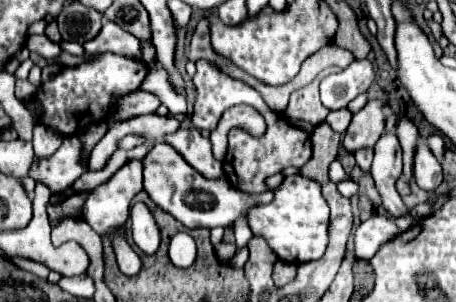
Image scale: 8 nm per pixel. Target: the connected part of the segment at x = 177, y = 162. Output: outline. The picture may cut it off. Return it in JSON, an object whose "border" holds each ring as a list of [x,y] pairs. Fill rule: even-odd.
{"border":[[[155,144],[155,148],[143,158],[143,166],[143,186],[151,200],[187,228],[229,226],[257,202],[257,198],[237,192],[225,176],[219,176],[217,180],[201,176],[183,160],[181,154],[169,148],[169,144]]]}

